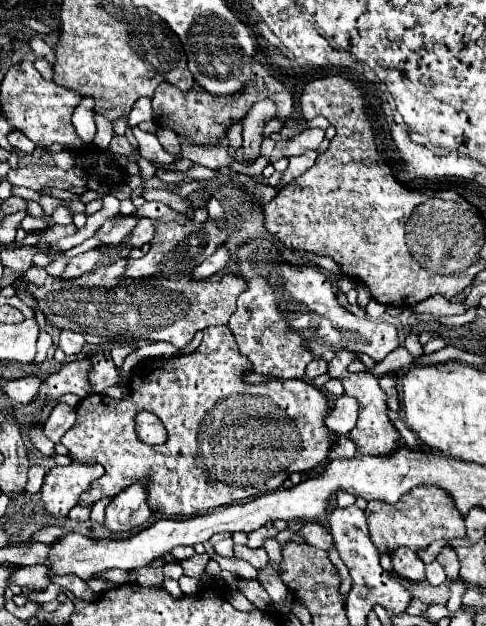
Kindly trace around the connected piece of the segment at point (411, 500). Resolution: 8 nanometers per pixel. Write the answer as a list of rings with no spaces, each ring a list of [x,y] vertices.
[[[417,486],[415,490],[403,494],[395,504],[369,502],[365,516],[371,532],[371,542],[381,554],[393,554],[401,546],[419,552],[435,540],[465,538],[465,520],[457,512],[449,492],[439,486]]]

